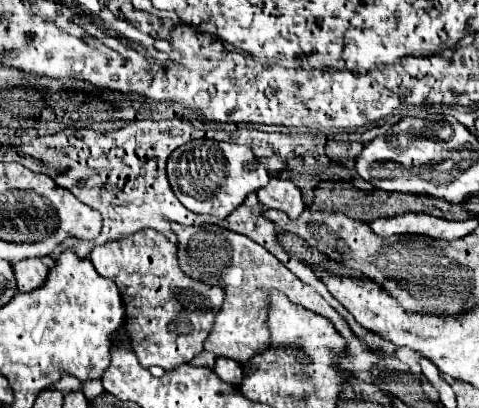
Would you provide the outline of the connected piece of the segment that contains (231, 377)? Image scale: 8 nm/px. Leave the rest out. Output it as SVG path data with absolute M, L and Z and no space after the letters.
M217 356L213 372L227 384L239 384L241 382L241 366L225 356Z

